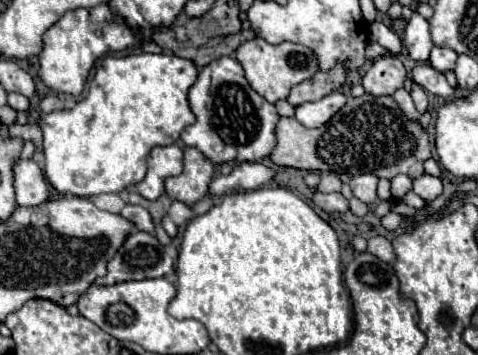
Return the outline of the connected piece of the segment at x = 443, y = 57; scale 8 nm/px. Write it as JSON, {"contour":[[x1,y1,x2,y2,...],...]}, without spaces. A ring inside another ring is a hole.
{"contour":[[432,47,428,63,438,71,450,71,450,69,454,69,456,59,458,59,458,55,454,51,450,51,448,47]]}

